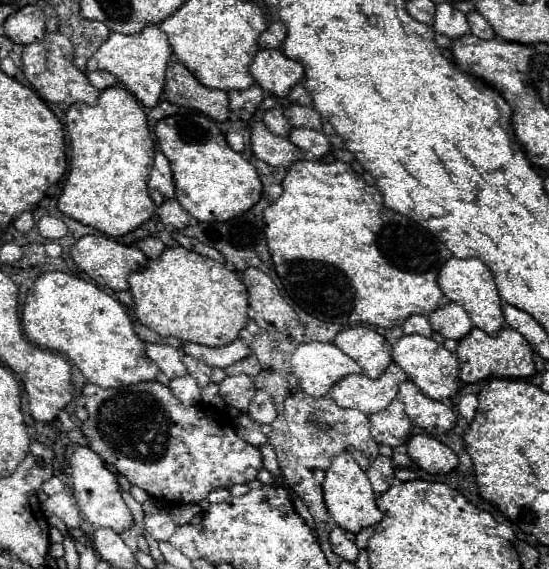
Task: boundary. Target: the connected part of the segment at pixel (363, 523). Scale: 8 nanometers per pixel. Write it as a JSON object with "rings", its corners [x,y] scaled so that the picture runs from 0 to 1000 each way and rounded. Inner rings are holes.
{"rings":[[[632,793],[614,800],[603,821],[596,824],[596,835],[588,845],[588,866],[592,866],[592,888],[603,912],[628,933],[654,937],[658,930],[687,923],[698,912],[698,898],[690,898],[683,888],[683,863],[676,856],[668,831],[650,817],[643,800]]]}

